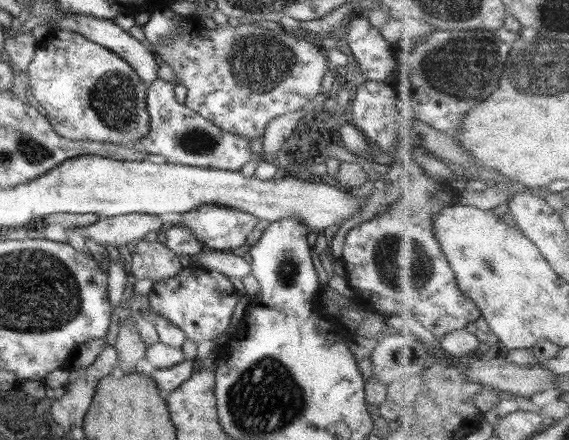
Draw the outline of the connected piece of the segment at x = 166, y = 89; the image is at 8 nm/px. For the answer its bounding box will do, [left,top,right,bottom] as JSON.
[135,77,262,172]

